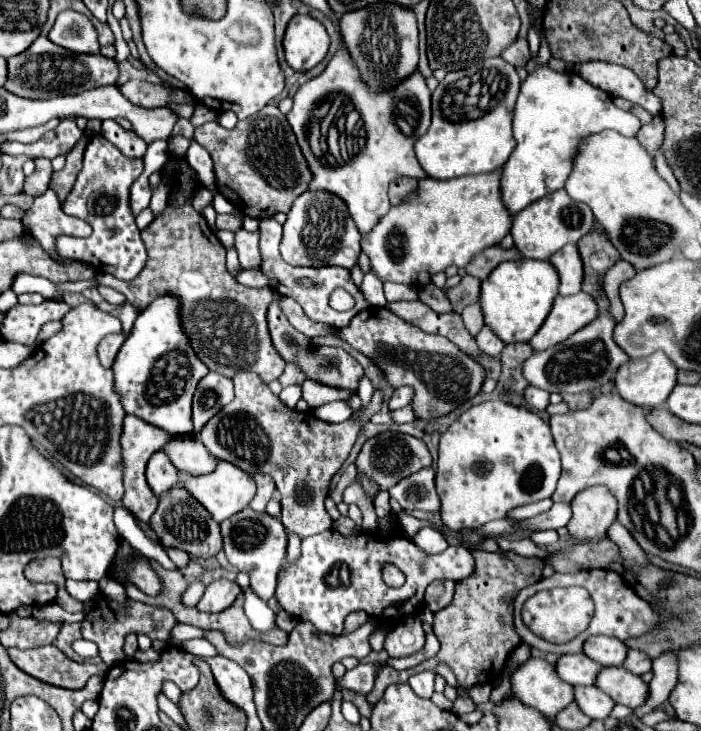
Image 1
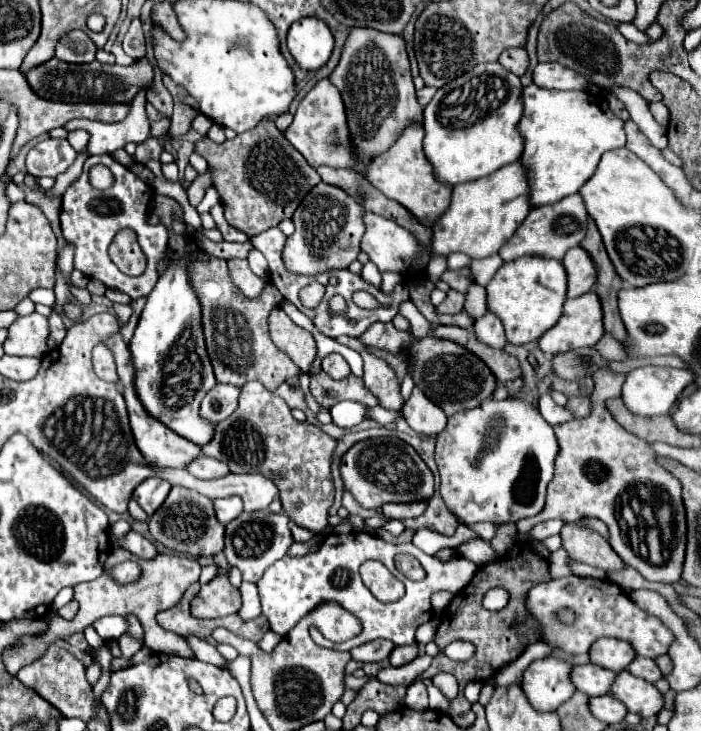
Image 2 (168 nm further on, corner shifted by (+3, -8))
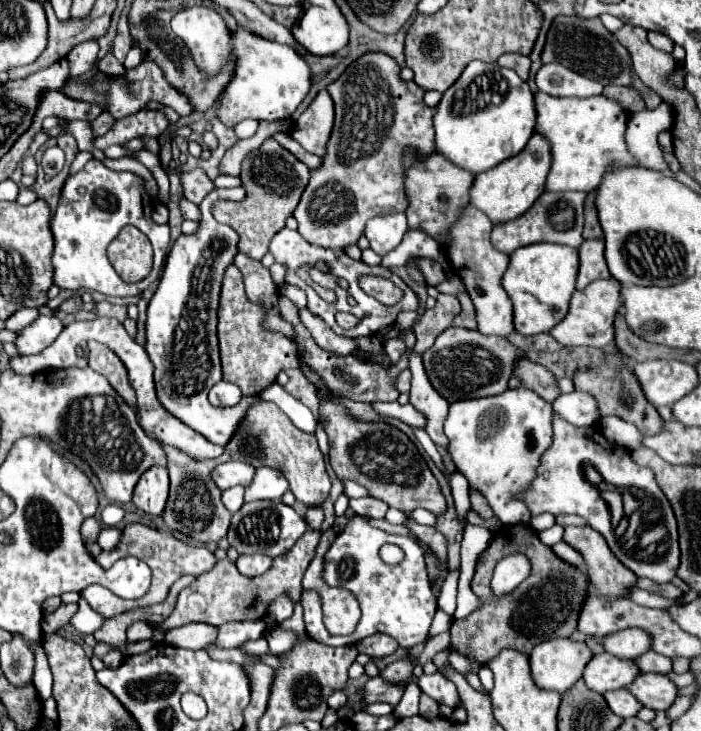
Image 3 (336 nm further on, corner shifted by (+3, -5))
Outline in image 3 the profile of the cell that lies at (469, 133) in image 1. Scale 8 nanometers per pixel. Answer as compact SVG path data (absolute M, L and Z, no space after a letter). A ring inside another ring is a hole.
M473 60L461 74L461 78L443 94L443 100L437 106L437 114L433 118L435 126L435 144L437 152L449 158L453 164L479 174L485 172L503 160L519 154L531 134L535 132L535 98L527 82L523 82L513 70L501 68L497 64L485 64Z

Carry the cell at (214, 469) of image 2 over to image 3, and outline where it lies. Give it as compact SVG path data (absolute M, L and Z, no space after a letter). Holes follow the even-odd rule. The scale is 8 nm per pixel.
M227 462L221 464L213 470L213 480L221 490L233 488L233 486L243 486L247 488L255 478L255 468L249 466L247 462Z

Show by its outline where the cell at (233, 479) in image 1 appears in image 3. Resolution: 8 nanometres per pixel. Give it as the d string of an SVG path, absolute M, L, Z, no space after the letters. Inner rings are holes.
M235 486L235 488L229 488L223 492L223 504L227 506L227 510L233 514L237 512L241 506L243 506L243 488L241 486Z

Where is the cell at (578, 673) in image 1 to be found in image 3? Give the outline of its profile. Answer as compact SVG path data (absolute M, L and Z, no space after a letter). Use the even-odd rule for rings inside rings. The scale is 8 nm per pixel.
M599 654L585 666L583 680L591 690L599 694L607 690L619 690L631 686L631 682L639 676L639 666L635 660L619 660L613 654Z

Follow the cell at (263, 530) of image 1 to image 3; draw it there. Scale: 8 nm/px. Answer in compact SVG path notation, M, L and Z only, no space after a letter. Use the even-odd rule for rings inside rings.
M255 500L249 504L243 504L239 512L233 514L227 540L233 548L237 548L239 554L269 554L271 558L277 558L289 550L303 532L307 532L309 526L303 516L299 516L291 506L283 502L273 500Z

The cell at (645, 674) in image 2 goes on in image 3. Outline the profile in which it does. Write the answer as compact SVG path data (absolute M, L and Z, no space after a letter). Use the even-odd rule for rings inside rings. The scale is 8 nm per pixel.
M653 650L645 652L635 662L637 662L641 672L659 672L659 674L669 674L671 672L671 658L661 656L661 654L653 652Z

